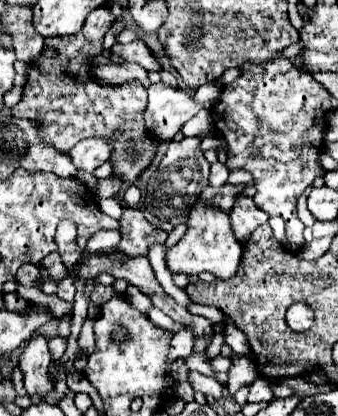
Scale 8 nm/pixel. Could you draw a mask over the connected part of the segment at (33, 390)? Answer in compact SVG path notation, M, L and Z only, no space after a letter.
M42 335L30 339L18 361L20 369L24 371L24 389L30 397L40 395L44 399L54 389L54 383L48 379L50 361L46 339Z

